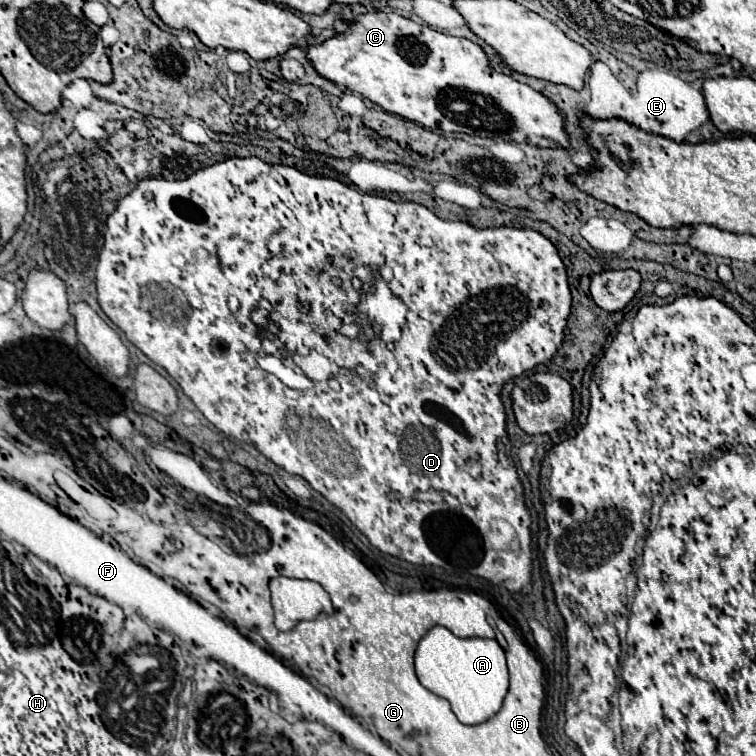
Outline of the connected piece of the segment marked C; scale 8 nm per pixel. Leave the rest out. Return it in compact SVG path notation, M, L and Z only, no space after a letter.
M368 11L364 15L358 15L352 21L346 21L344 31L332 35L324 43L310 45L306 49L306 57L312 67L328 81L336 83L338 87L356 91L372 103L380 105L384 111L396 113L422 127L438 127L442 131L460 131L490 139L520 141L530 143L534 147L570 149L562 115L558 113L556 105L550 103L542 93L530 89L524 83L514 81L508 75L492 71L486 53L476 43L440 33L428 25L420 25L398 13Z

